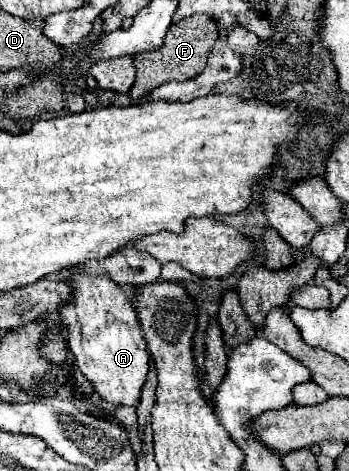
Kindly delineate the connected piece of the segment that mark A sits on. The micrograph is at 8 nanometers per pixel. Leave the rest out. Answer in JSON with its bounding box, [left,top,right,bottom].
[60,274,150,406]

